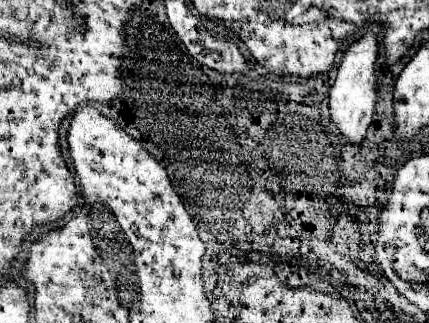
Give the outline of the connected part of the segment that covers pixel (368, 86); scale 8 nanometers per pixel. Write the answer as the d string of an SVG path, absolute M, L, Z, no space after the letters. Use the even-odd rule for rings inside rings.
M369 28L365 36L355 42L343 56L343 62L337 72L337 80L329 92L329 114L339 134L351 142L361 144L367 128L371 124L371 116L375 112L377 102L377 76L375 76L375 60L377 60L377 34Z

